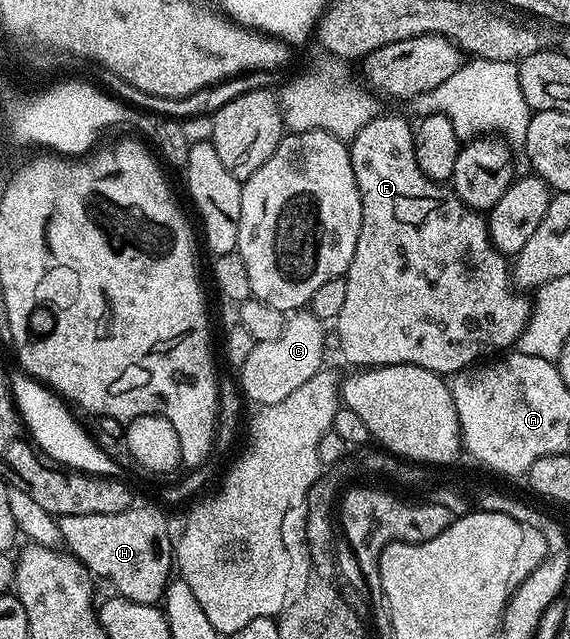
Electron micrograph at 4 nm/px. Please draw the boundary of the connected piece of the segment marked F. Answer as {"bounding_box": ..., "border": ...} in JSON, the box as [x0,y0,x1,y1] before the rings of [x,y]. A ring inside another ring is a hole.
{"bounding_box":[334,114,533,378],"border":[[[378,114],[362,128],[351,141],[348,157],[354,170],[356,185],[362,202],[362,226],[358,230],[358,246],[354,246],[354,258],[343,277],[346,282],[346,299],[342,305],[342,314],[334,321],[336,336],[340,339],[340,352],[348,364],[356,364],[357,369],[383,368],[390,364],[413,364],[435,372],[445,378],[473,367],[481,358],[489,354],[500,354],[511,349],[519,341],[528,320],[532,316],[533,305],[530,300],[514,287],[509,261],[504,253],[496,251],[492,239],[488,237],[488,222],[481,213],[475,212],[456,197],[447,183],[431,180],[418,166],[414,128],[400,116]]]}

